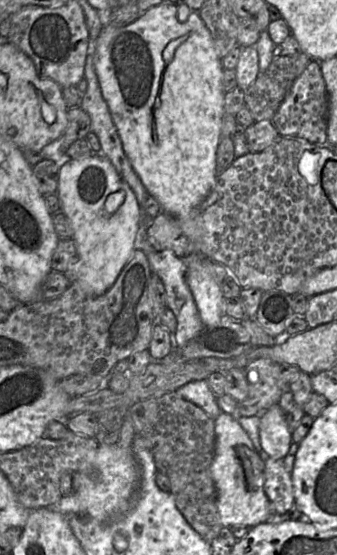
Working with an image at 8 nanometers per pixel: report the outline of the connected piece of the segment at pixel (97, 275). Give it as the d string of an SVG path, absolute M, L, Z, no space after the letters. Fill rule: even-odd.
M104 156L69 159L59 169L56 192L61 211L70 221L77 256L64 272L71 282L76 282L90 296L103 295L115 283L128 263L139 227L141 209L130 186L120 177L113 164ZM116 191L124 191L123 204L114 213L107 213L105 201Z

